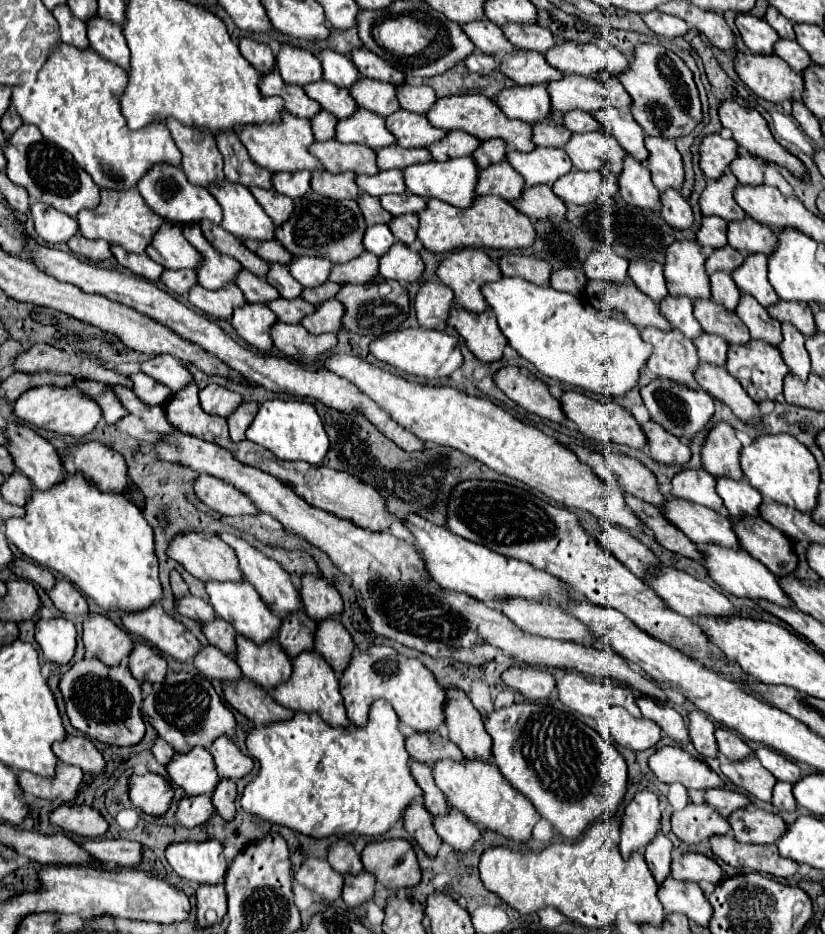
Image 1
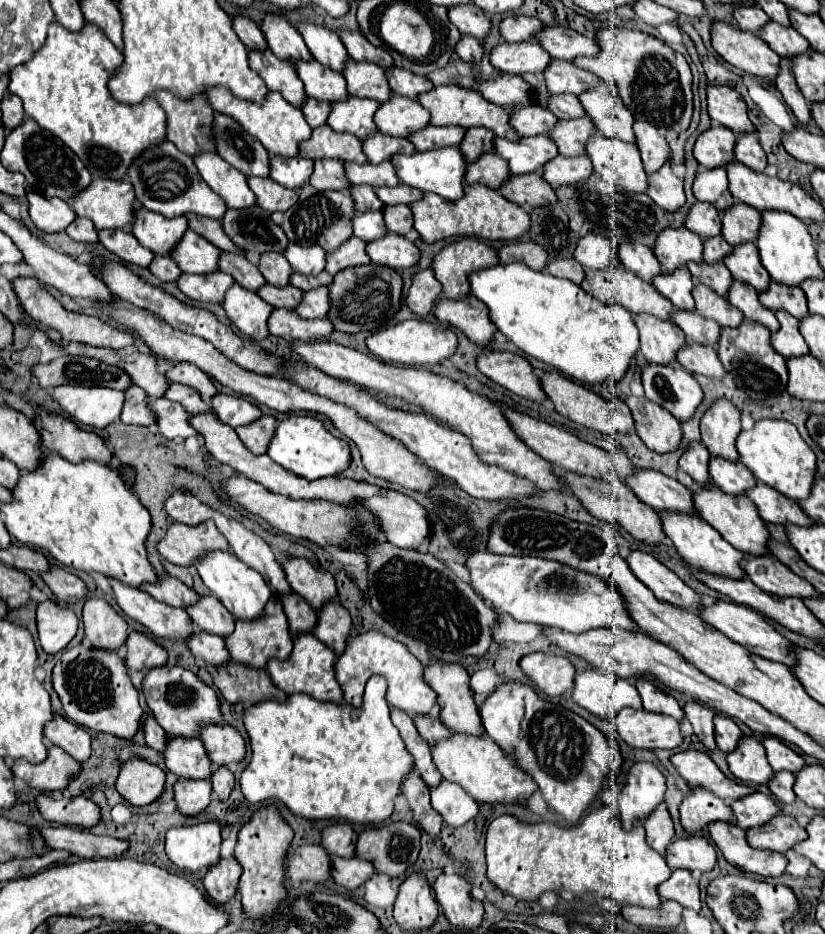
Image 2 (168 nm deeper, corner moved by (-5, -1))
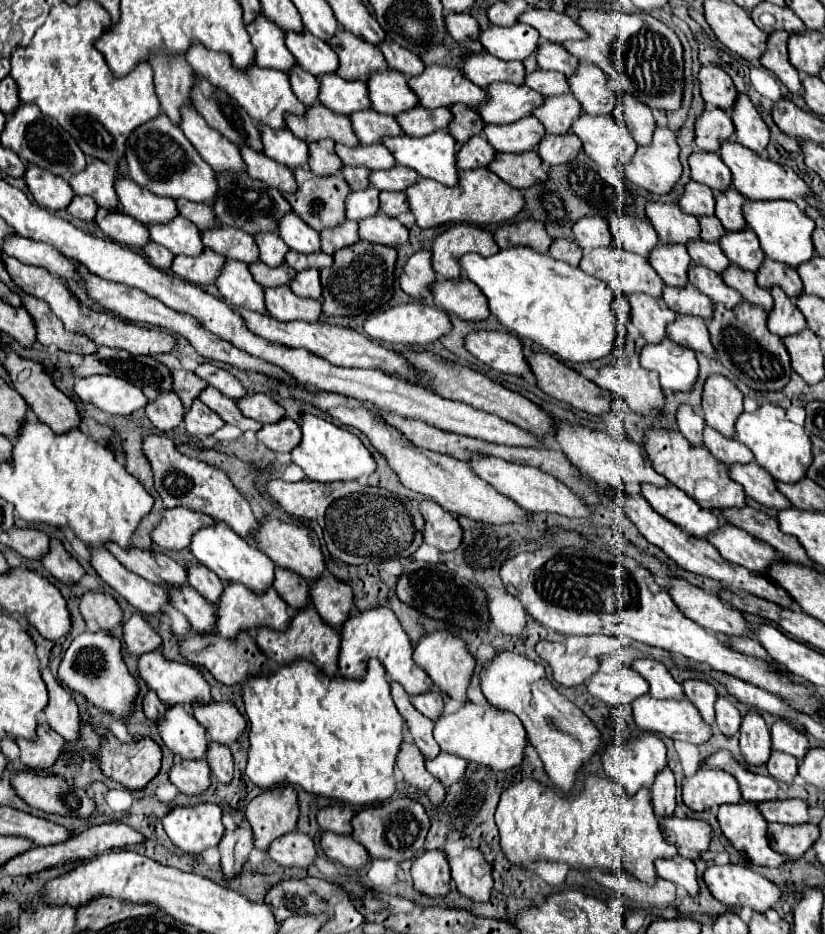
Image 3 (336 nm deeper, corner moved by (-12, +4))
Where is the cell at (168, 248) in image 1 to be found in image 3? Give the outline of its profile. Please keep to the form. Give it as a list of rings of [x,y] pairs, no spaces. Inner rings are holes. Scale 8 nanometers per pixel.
[[[122,176],[116,182],[116,192],[120,198],[120,206],[140,224],[168,224],[178,216],[176,202],[170,198],[156,196],[146,188],[140,188],[128,176]]]

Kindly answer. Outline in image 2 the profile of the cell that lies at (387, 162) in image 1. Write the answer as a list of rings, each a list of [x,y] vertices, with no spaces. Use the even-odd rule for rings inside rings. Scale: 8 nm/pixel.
[[[377,131],[375,135],[363,139],[363,153],[371,163],[381,163],[389,161],[393,153],[413,153],[413,143],[409,139],[399,139],[391,135],[383,135]]]

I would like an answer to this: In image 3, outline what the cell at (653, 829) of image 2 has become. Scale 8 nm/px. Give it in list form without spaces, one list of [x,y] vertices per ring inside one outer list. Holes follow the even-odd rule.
[[[662,770],[650,790],[652,794],[652,808],[658,820],[674,816],[676,810],[676,784],[674,784],[674,774],[672,770]]]

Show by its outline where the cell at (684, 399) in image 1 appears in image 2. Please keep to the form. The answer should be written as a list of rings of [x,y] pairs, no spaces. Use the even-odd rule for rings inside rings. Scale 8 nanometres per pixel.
[[[647,363],[641,369],[641,381],[645,397],[657,405],[663,405],[663,409],[667,409],[679,421],[693,417],[703,399],[699,383],[683,367]]]

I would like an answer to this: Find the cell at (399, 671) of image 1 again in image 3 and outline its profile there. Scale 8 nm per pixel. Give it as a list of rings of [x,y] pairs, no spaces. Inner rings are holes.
[[[372,608],[366,612],[354,612],[348,618],[348,622],[342,626],[338,672],[344,678],[362,680],[368,660],[378,658],[384,664],[390,680],[398,682],[410,696],[418,696],[428,692],[428,684],[426,684],[428,674],[420,666],[416,666],[416,662],[412,660],[412,652],[414,652],[414,646],[390,608]]]

